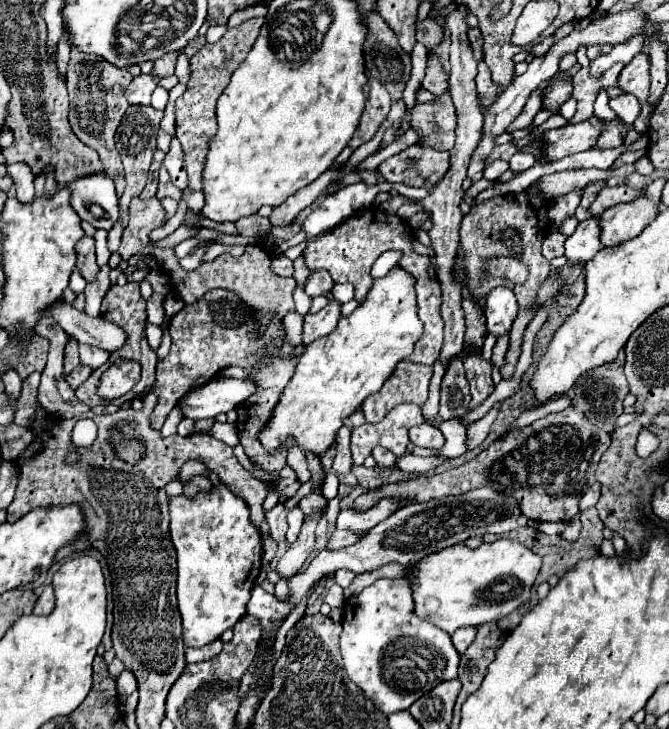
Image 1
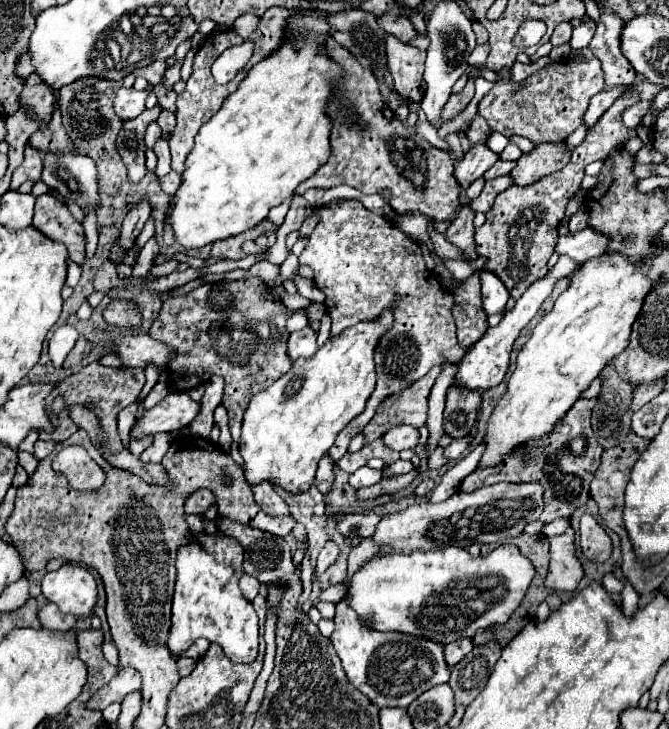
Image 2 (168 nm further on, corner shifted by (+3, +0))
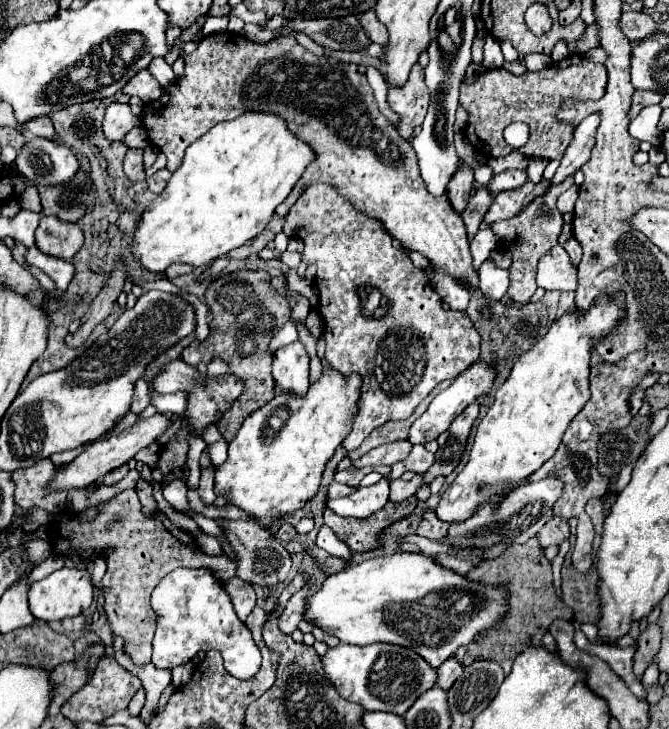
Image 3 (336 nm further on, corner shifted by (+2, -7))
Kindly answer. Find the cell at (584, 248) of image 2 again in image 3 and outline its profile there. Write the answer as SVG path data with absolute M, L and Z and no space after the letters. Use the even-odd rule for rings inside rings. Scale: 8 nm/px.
M555 244L541 260L537 268L537 286L545 290L569 290L577 288L577 268L571 264L569 254L561 244Z

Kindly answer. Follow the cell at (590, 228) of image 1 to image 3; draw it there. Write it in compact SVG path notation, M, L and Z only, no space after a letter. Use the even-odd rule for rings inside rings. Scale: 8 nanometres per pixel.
M477 362L477 364L473 364L473 368L467 368L465 372L461 372L461 376L455 378L455 382L453 382L447 390L443 390L439 396L435 396L435 400L429 404L429 408L425 410L425 414L421 414L421 416L411 424L407 440L409 440L411 444L427 444L427 442L431 442L431 440L437 440L437 438L451 426L451 422L455 420L455 416L461 414L461 410L463 410L465 406L469 406L469 404L475 402L479 396L483 396L483 394L487 394L487 392L491 390L493 382L495 382L495 370L489 368L487 364L481 364L481 362Z

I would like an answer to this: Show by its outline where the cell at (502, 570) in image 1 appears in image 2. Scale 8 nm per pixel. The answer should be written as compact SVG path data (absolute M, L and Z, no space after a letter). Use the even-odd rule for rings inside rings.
M500 545L488 555L480 557L470 557L470 553L462 547L448 547L440 551L410 555L396 553L396 557L372 557L354 577L346 579L346 599L356 609L356 613L360 613L360 617L372 623L374 629L410 633L446 645L462 639L464 635L474 637L478 629L506 623L524 599L534 575L536 569L532 561L528 561L528 557L524 557L524 553L516 545Z

